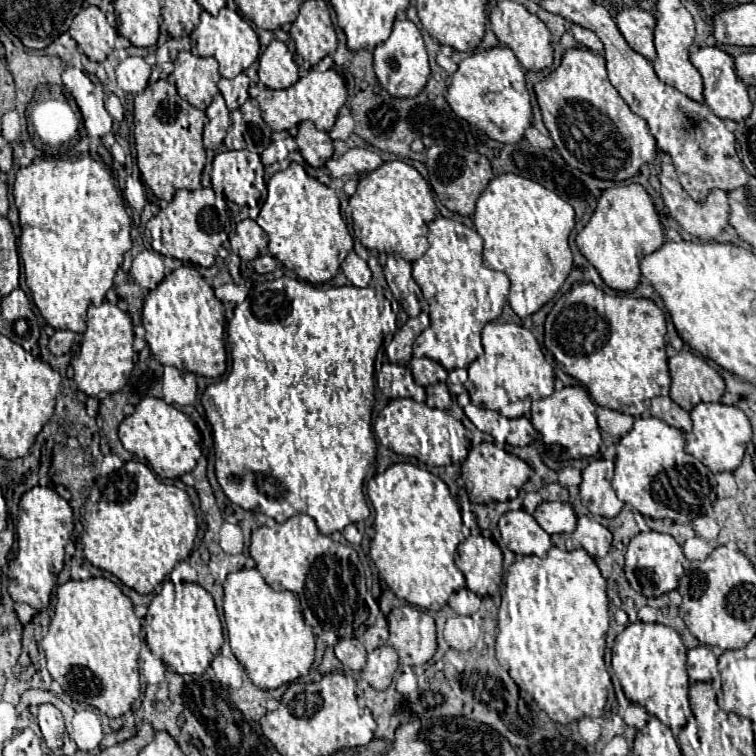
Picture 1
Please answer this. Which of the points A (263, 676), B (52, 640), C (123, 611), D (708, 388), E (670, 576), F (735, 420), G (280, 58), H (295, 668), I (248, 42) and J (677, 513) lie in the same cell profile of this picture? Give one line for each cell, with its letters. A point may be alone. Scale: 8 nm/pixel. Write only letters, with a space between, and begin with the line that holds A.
A H
B C
D
E
F
G
I
J

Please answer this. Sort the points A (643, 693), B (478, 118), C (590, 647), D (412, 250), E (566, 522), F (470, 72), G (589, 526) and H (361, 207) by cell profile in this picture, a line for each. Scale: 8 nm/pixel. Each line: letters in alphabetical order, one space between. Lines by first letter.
A
B F
C
D H
E
G

